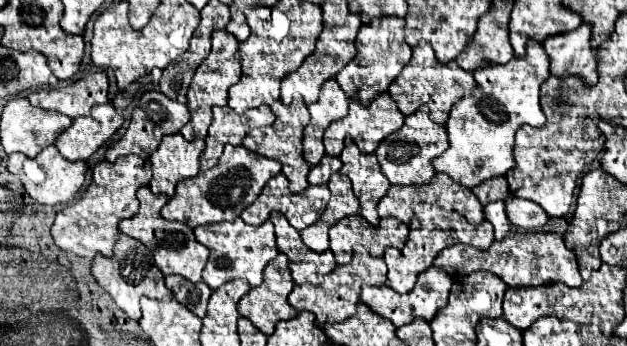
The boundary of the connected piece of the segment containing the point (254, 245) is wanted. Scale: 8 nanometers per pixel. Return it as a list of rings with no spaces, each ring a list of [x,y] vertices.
[[[236,218],[234,222],[218,222],[214,226],[198,226],[198,228],[194,228],[194,236],[200,244],[204,244],[210,250],[210,258],[202,272],[202,280],[214,290],[234,278],[246,278],[250,286],[260,286],[266,264],[278,256],[274,224],[270,220],[266,220],[260,226],[250,226],[242,218]]]

